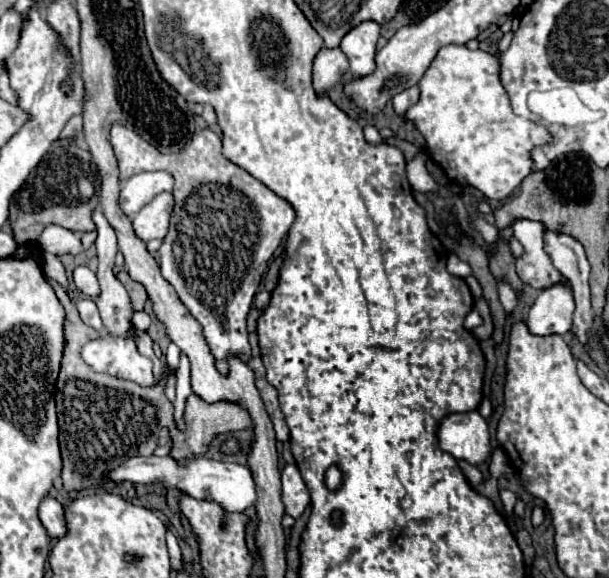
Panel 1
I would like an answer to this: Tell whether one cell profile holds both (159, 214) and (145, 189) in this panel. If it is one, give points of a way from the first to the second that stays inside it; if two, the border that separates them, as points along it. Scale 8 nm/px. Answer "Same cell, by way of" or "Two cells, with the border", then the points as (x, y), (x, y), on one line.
Two cells, with the border (132, 220), (157, 195), (164, 192), (172, 192)

